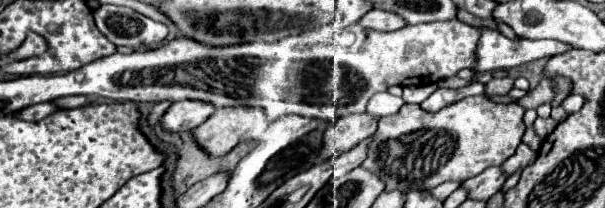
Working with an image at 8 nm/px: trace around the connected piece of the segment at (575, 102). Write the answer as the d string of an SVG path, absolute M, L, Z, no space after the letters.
M572 94L572 96L568 96L568 98L564 100L562 108L564 108L568 114L574 114L574 112L578 112L578 110L582 108L582 104L584 104L584 98L578 96L578 94Z

